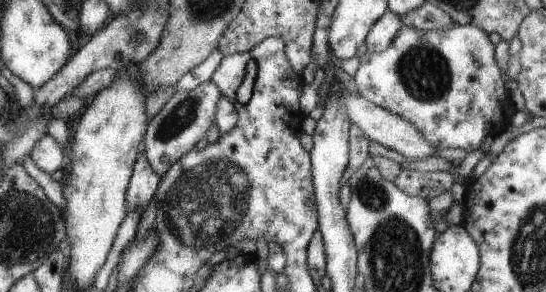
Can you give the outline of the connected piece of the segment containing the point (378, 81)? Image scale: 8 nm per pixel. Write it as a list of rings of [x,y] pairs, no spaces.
[[[402,25],[393,42],[381,52],[366,51],[354,76],[356,88],[374,105],[382,106],[410,120],[430,145],[441,148],[461,148],[473,152],[487,136],[497,136],[510,126],[516,107],[509,99],[501,69],[495,61],[494,45],[488,32],[475,25],[451,25],[446,29],[425,32]]]

